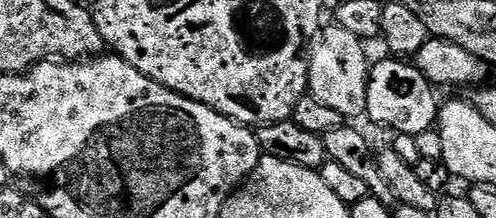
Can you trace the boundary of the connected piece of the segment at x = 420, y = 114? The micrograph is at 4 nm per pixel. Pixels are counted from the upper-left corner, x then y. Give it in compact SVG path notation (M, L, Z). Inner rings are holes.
M409 61L374 62L370 68L366 114L378 126L395 130L398 136L417 136L427 133L437 123L440 102L434 99L435 87L430 85Z

